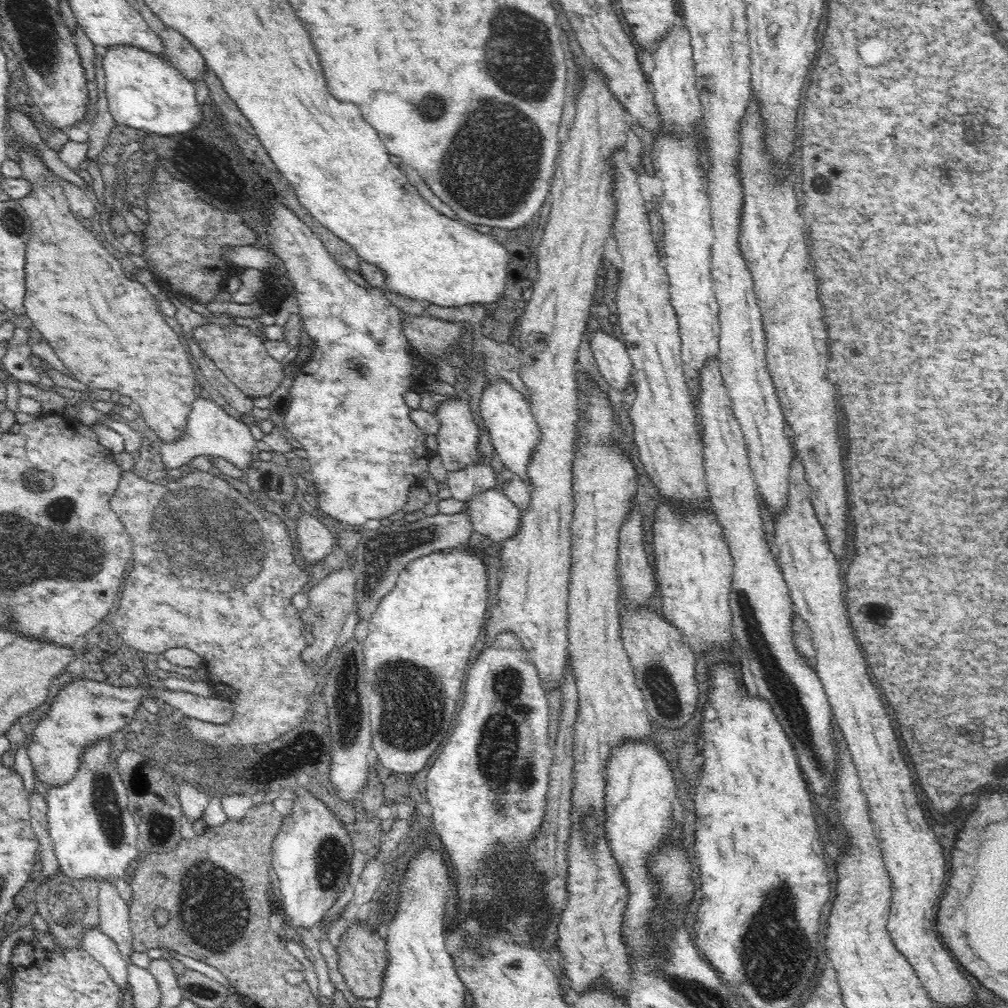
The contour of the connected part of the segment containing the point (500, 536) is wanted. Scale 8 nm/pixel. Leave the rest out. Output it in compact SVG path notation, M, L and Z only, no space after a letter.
M500 489L478 491L466 505L473 530L496 542L506 542L521 527L521 510Z

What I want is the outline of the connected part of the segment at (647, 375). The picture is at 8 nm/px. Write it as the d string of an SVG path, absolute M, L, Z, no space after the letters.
M618 148L612 156L613 171L613 198L615 201L614 236L618 241L618 250L622 255L622 270L619 270L619 281L617 295L615 297L618 306L619 323L624 334L624 342L627 351L632 354L634 368L631 370L633 387L636 388L636 402L629 414L632 416L634 428L636 428L636 442L640 450L640 461L644 464L650 478L660 488L662 496L674 498L674 500L704 500L707 498L707 484L704 472L704 454L702 440L696 430L696 419L692 394L684 370L682 360L683 341L679 337L678 318L669 302L669 282L667 282L666 270L662 267L662 256L658 253L654 232L652 231L652 220L648 210L648 200L644 198L640 187L641 171L630 162L630 152Z

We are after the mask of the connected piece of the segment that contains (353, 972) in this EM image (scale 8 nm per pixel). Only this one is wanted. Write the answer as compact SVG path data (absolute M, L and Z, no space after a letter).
M352 924L348 927L336 948L339 956L339 971L357 998L380 996L383 976L387 965L387 944L376 928L368 925Z

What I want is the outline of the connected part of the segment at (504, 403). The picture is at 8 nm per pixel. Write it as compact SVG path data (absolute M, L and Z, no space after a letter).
M494 380L482 392L480 400L480 416L490 433L494 450L504 463L507 470L515 476L528 482L527 470L530 459L533 458L533 450L537 447L541 437L541 429L534 418L530 405L522 398L522 393L510 386L505 380Z

